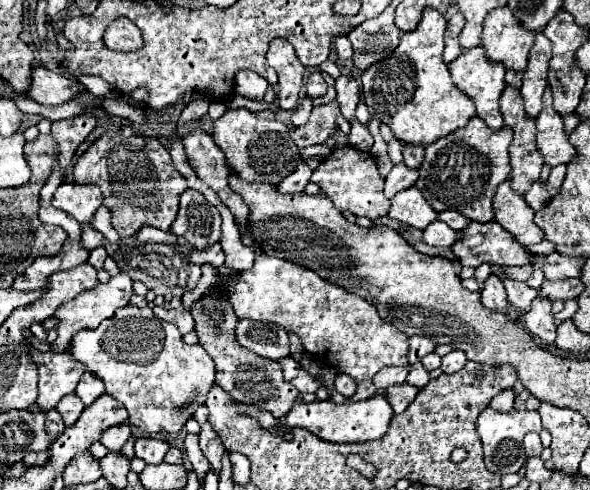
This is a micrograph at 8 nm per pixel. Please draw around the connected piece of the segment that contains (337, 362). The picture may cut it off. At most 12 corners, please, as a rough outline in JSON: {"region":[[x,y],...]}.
{"region":[[263,254],[223,284],[239,318],[297,332],[357,382],[409,364],[409,338],[373,304]]}

